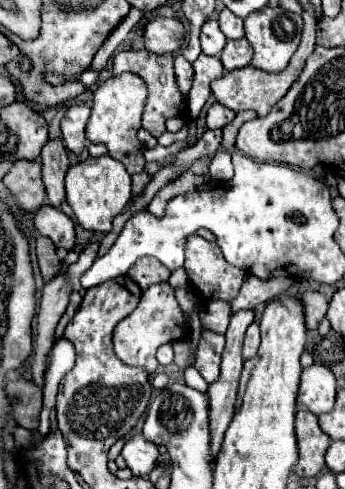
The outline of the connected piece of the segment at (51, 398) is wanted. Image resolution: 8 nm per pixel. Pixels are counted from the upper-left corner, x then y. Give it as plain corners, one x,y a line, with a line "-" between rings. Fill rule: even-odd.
61,337
55,341
53,345
53,351
51,351
51,363
45,371
45,384
43,387
43,406
41,411
41,423
39,423
39,433
45,435
47,431
50,431
50,412
56,404
57,387
59,387
59,381
65,377
67,371
73,369
75,365
75,347
69,339

